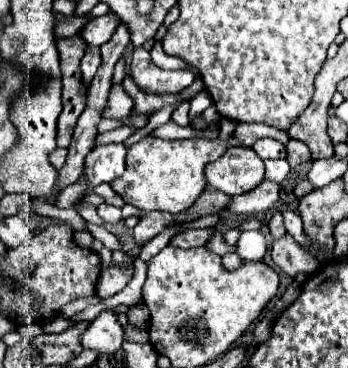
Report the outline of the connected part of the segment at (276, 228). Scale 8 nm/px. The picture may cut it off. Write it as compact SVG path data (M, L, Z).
M277 211L275 215L273 215L273 219L269 221L269 231L271 231L271 235L275 237L275 239L279 239L279 237L283 237L287 231L285 231L285 225L283 225L283 215Z

